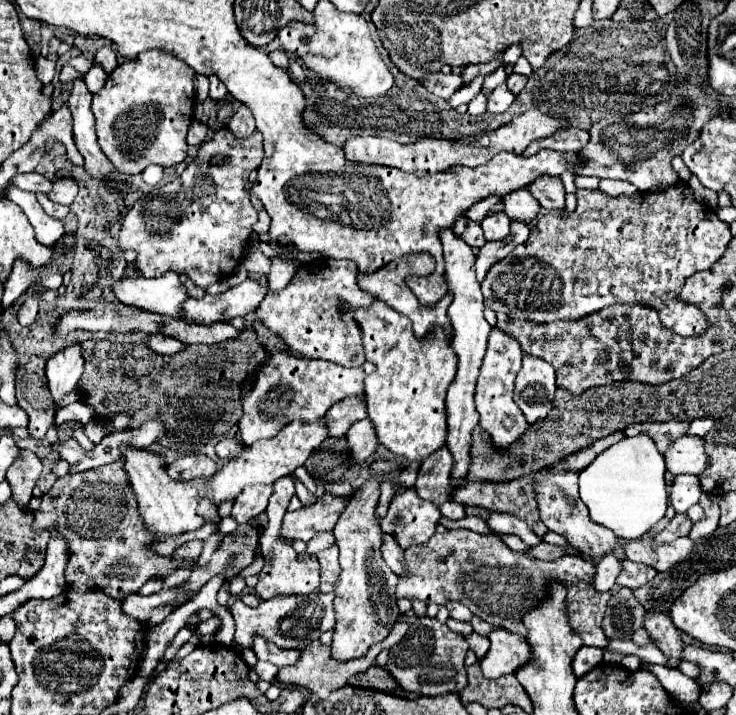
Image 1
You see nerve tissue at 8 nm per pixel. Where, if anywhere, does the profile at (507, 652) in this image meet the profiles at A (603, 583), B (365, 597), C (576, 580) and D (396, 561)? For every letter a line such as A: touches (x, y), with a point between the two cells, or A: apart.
A: apart
B: apart
C: touches (511, 632)
D: apart

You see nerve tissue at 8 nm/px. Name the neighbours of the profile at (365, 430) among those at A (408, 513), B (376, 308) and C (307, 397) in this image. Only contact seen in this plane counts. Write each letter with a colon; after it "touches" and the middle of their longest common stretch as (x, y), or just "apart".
A: apart
B: touches (375, 429)
C: apart

